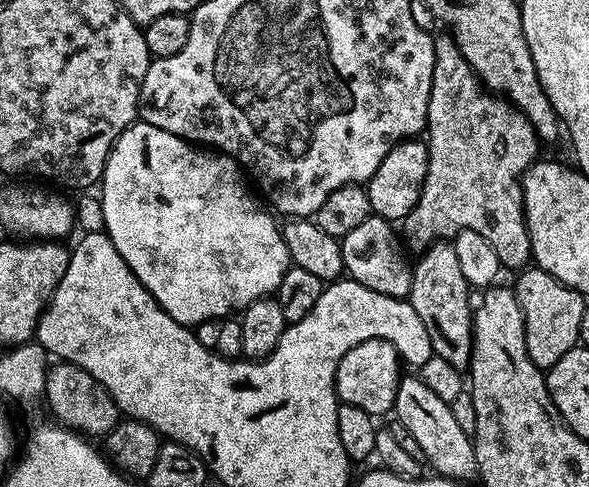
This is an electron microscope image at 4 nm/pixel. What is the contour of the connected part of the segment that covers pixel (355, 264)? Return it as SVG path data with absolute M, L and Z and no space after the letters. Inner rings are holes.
M371 213L363 223L356 225L356 229L352 229L352 233L342 236L343 265L345 274L360 285L388 297L406 299L412 289L412 263L406 260L403 240L399 232L398 235L394 232L394 227L391 220Z

